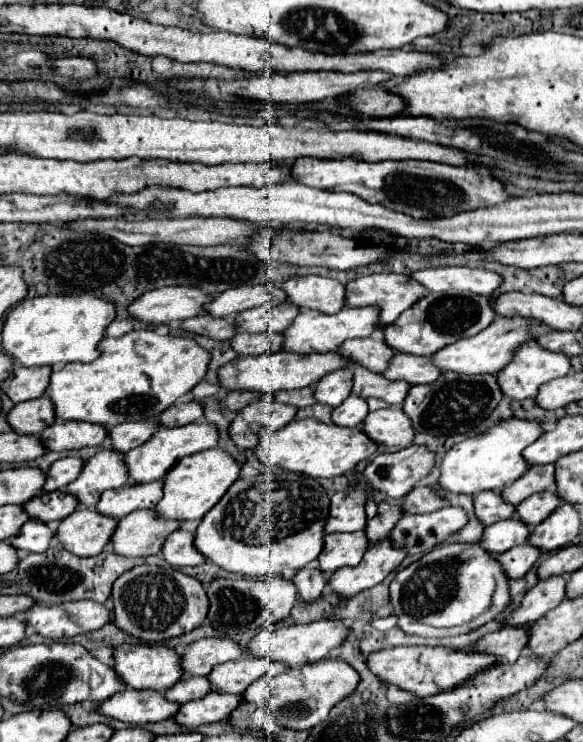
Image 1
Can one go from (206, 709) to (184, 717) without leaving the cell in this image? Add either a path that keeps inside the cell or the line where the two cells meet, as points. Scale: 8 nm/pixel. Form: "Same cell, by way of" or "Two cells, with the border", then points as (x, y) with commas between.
Same cell, by way of (192, 716)

